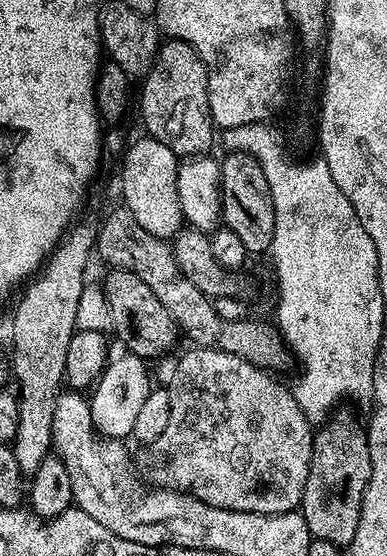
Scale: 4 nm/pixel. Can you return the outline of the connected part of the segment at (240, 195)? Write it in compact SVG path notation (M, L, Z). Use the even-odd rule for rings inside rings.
M229 152L221 165L221 218L224 227L235 230L246 253L268 253L273 247L275 234L275 206L271 202L271 190L263 166L250 152Z

